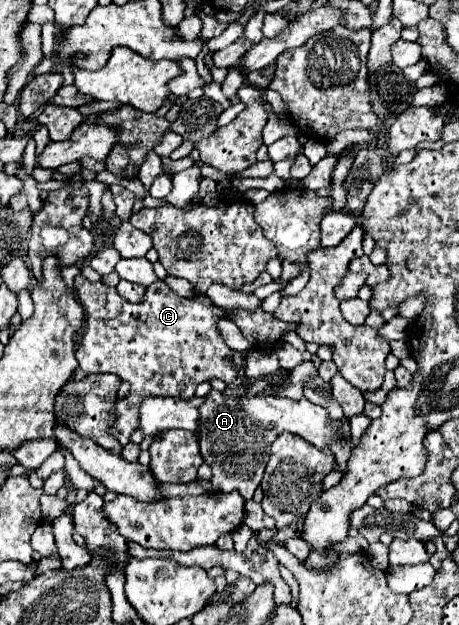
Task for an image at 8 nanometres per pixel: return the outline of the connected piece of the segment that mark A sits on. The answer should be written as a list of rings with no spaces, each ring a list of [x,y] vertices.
[[[219,391],[207,393],[207,403],[201,405],[201,455],[207,465],[213,469],[211,485],[213,491],[229,493],[239,489],[245,499],[253,497],[253,491],[259,487],[265,465],[271,455],[271,443],[283,431],[295,433],[319,449],[327,449],[335,437],[351,439],[349,417],[343,417],[339,425],[331,425],[327,409],[315,405],[307,399],[293,401],[283,397],[225,397]]]

